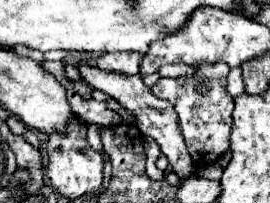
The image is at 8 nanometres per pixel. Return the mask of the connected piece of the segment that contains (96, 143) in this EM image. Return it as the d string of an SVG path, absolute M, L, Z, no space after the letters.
M88 124L88 142L94 150L102 150L100 142L100 124Z

